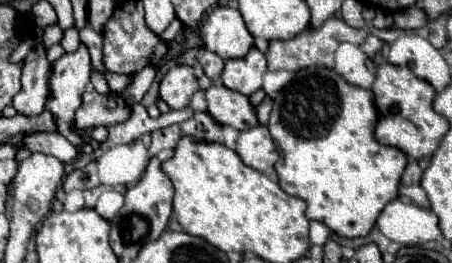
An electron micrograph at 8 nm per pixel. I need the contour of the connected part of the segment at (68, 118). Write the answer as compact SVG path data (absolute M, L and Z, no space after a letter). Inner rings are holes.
M80 45L80 49L76 53L66 53L52 63L50 99L46 101L46 109L54 115L58 133L62 133L76 147L82 145L83 140L76 132L73 132L74 113L82 103L82 93L90 81L90 71L92 71L92 65L90 65L90 53L88 53L86 45Z

